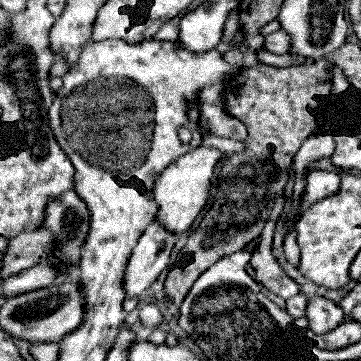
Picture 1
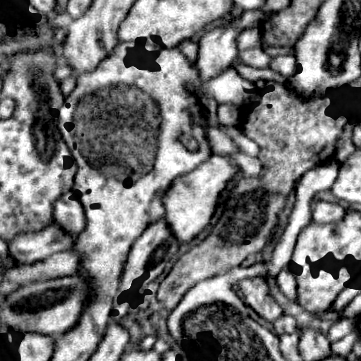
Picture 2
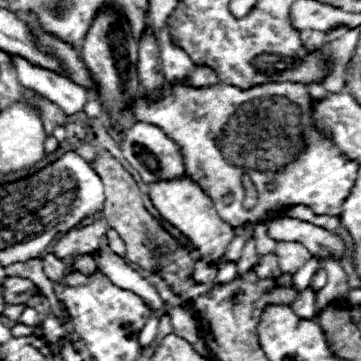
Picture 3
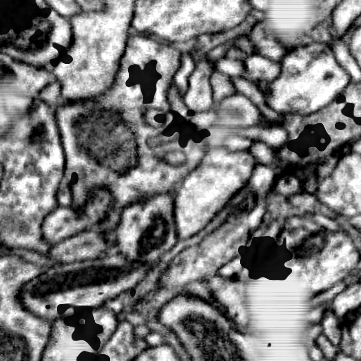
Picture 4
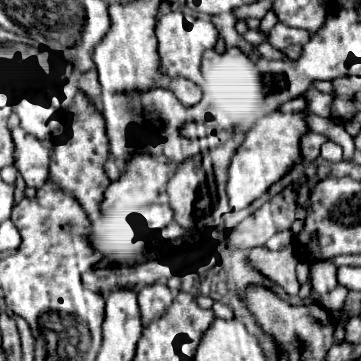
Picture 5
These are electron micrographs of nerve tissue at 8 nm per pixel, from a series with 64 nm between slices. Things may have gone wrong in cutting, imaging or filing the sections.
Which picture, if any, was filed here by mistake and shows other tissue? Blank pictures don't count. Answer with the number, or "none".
none

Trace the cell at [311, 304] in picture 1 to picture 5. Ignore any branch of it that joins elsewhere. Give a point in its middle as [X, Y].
[357, 331]

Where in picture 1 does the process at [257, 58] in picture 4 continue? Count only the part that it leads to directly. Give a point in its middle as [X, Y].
[276, 44]

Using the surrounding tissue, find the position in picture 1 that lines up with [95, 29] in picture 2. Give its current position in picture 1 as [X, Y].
[76, 27]

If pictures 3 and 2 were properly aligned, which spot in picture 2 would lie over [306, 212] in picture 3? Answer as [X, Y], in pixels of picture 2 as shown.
[185, 81]

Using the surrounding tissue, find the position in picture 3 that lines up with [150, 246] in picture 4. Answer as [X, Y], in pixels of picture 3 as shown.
[144, 159]

